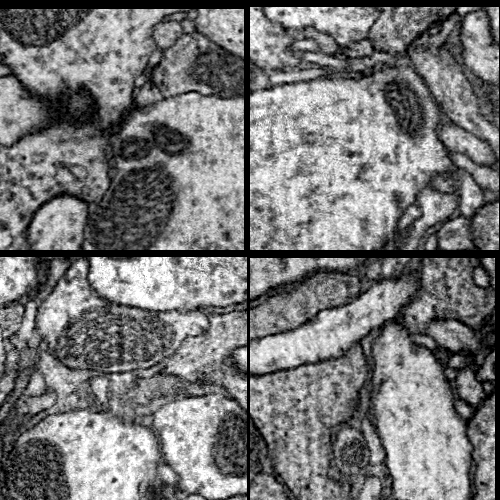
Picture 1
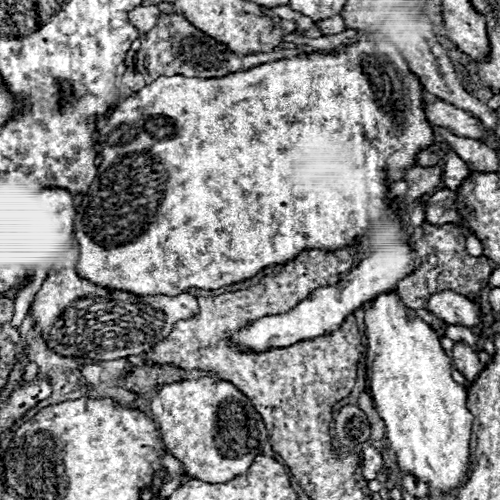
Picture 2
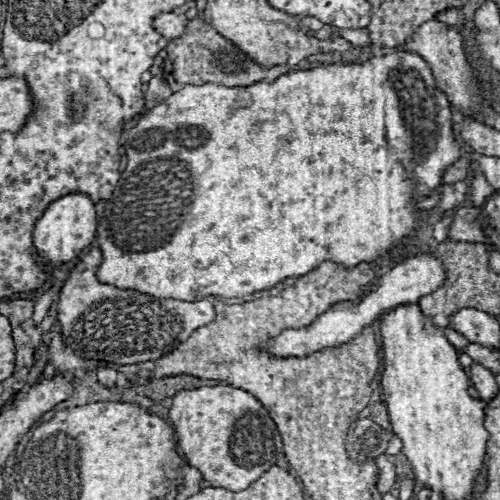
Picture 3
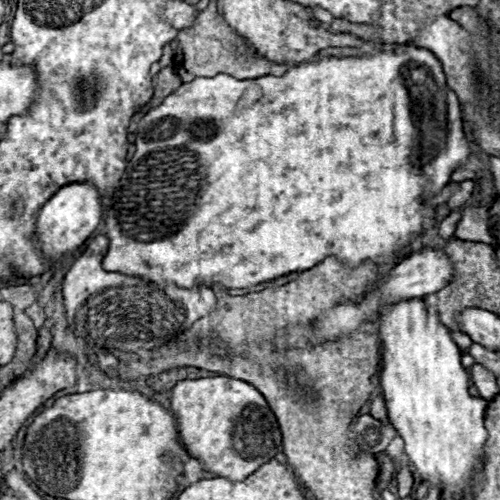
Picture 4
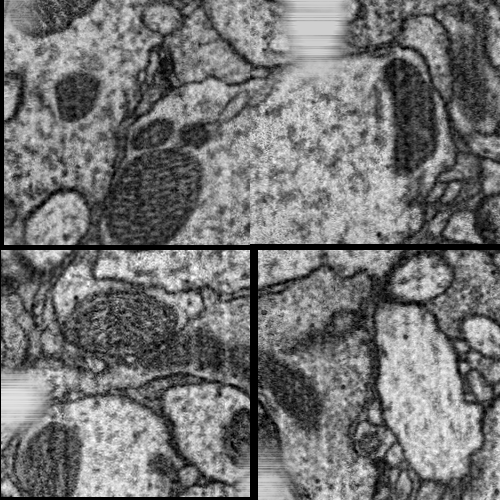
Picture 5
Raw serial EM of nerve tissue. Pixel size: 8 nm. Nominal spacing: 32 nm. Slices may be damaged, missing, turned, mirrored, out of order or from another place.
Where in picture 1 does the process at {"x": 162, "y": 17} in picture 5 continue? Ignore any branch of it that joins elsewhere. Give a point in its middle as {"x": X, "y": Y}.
{"x": 167, "y": 33}

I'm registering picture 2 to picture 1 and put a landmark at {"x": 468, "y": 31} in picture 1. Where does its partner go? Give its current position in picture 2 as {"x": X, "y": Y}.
{"x": 443, "y": 3}

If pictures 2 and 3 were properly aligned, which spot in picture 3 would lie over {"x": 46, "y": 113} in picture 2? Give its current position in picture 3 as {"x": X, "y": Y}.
{"x": 72, "y": 116}

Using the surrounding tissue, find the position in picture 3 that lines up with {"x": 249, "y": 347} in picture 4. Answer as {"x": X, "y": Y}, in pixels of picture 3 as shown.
{"x": 247, "y": 355}

